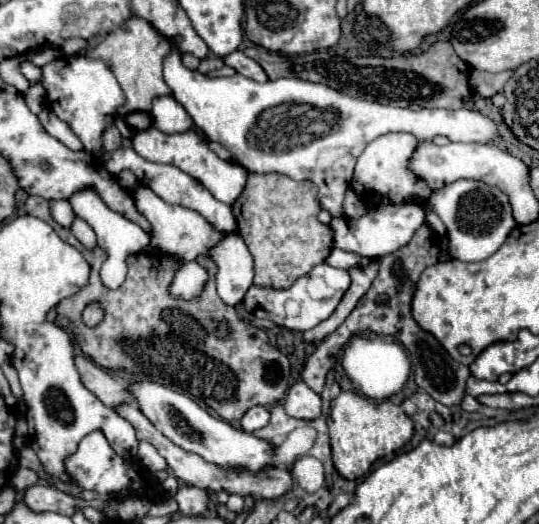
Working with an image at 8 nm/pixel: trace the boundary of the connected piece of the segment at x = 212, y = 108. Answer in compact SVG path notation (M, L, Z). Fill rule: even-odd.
M172 44L170 56L164 60L164 80L172 88L172 96L186 108L192 116L194 124L204 132L208 140L220 142L230 154L232 160L250 172L256 174L284 174L294 180L310 180L318 188L320 206L326 208L334 218L344 216L344 194L350 188L352 172L356 158L362 154L368 142L374 138L388 134L388 132L410 132L418 140L432 140L434 136L442 134L452 142L478 142L490 144L498 138L496 122L484 116L474 108L460 108L460 110L418 110L412 112L408 108L392 108L368 100L356 100L352 96L344 96L324 84L312 84L300 78L280 78L268 80L264 84L234 74L230 78L210 78L200 74L198 70L184 68L180 60L180 50Z

